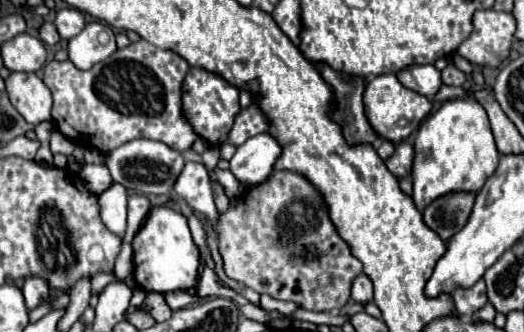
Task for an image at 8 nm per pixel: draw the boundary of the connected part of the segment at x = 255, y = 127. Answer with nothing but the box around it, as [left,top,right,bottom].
[225,105,269,147]

